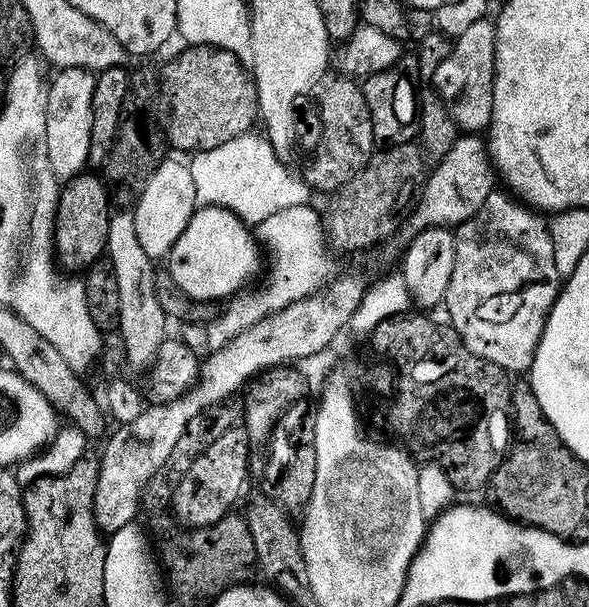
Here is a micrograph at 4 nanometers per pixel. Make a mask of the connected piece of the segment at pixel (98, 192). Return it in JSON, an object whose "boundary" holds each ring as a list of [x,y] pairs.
{"boundary":[[[91,171],[78,173],[71,181],[66,182],[58,190],[58,201],[55,209],[54,220],[54,260],[58,268],[79,269],[85,271],[104,256],[107,247],[107,232],[111,222],[111,213],[107,209],[107,197],[109,198],[109,189],[102,176],[91,174]]]}

